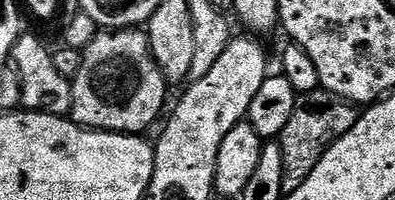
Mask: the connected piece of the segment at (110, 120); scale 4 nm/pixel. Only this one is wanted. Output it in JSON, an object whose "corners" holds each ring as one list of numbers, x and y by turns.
{"corners":[[140,28,114,29,98,32,97,38,83,50,81,66,71,79,73,82,73,102,69,117,76,125,84,129,100,129,103,133,144,134,157,121,157,116,165,109,165,89,167,82,163,71,159,71,159,63,155,63,155,55,151,51,148,32]]}

